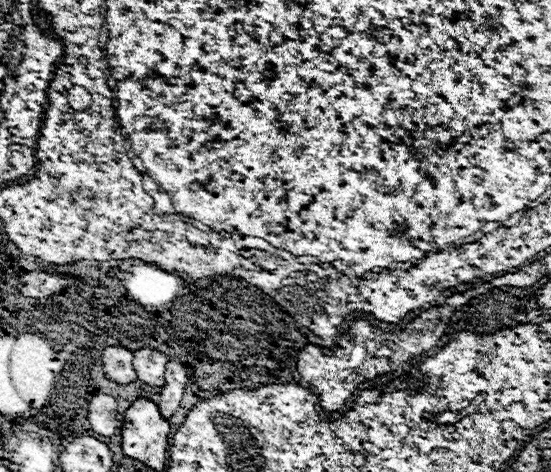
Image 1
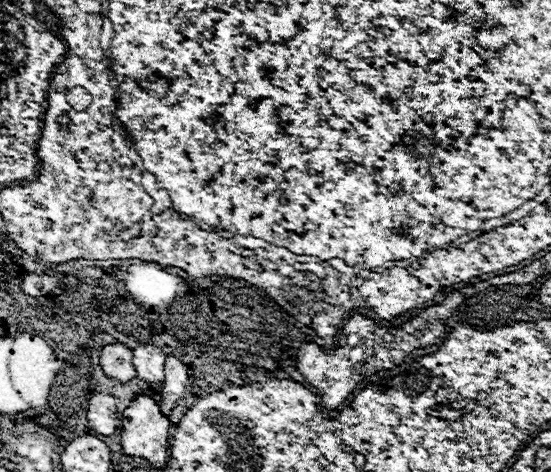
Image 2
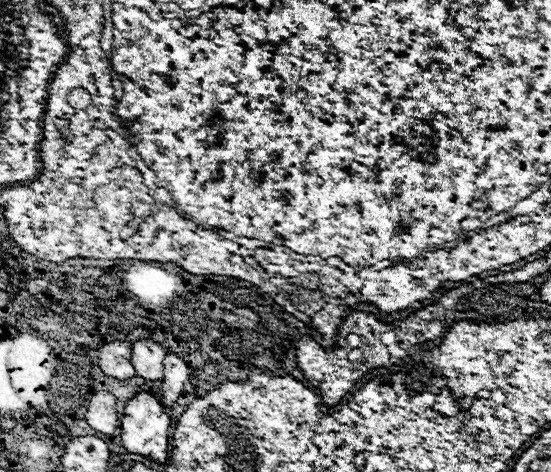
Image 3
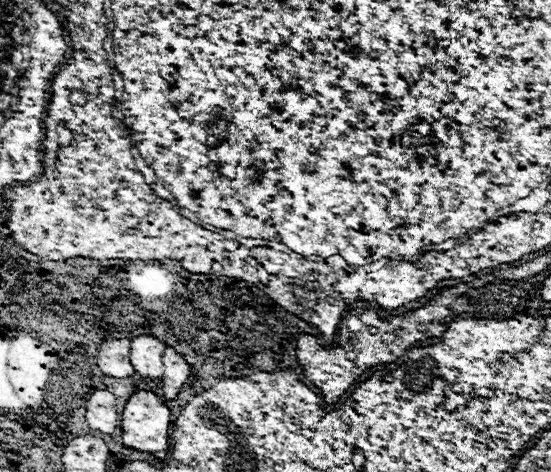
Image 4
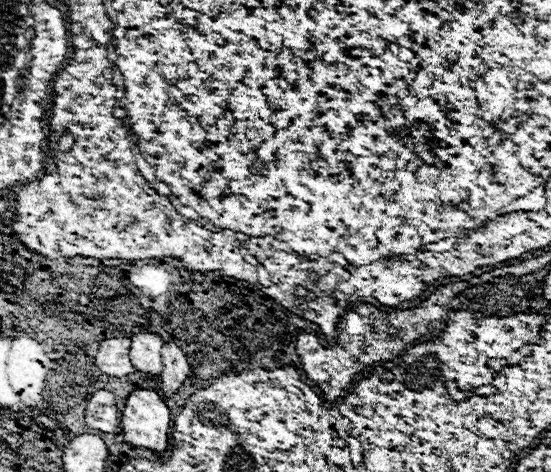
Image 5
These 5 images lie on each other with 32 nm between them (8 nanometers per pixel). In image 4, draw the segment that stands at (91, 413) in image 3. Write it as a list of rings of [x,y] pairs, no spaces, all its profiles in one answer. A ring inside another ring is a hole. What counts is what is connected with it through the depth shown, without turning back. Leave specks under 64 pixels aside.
[[[106,390],[94,392],[86,406],[86,422],[90,428],[100,430],[104,434],[118,432],[120,414],[116,412],[116,396]]]

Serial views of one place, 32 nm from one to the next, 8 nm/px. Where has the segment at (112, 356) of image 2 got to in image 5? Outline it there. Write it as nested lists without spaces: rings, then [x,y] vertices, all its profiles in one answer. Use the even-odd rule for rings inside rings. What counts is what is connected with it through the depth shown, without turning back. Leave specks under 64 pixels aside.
[[[108,338],[100,342],[98,354],[94,356],[94,364],[100,368],[100,372],[122,378],[134,372],[134,366],[128,358],[130,352],[130,338]]]

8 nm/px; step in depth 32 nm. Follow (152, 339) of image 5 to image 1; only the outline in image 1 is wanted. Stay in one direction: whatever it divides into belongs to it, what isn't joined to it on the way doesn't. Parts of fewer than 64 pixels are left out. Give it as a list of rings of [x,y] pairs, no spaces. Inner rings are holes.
[[[140,348],[134,352],[134,370],[138,374],[138,380],[152,386],[162,388],[166,384],[164,372],[166,372],[168,358],[152,348]]]

